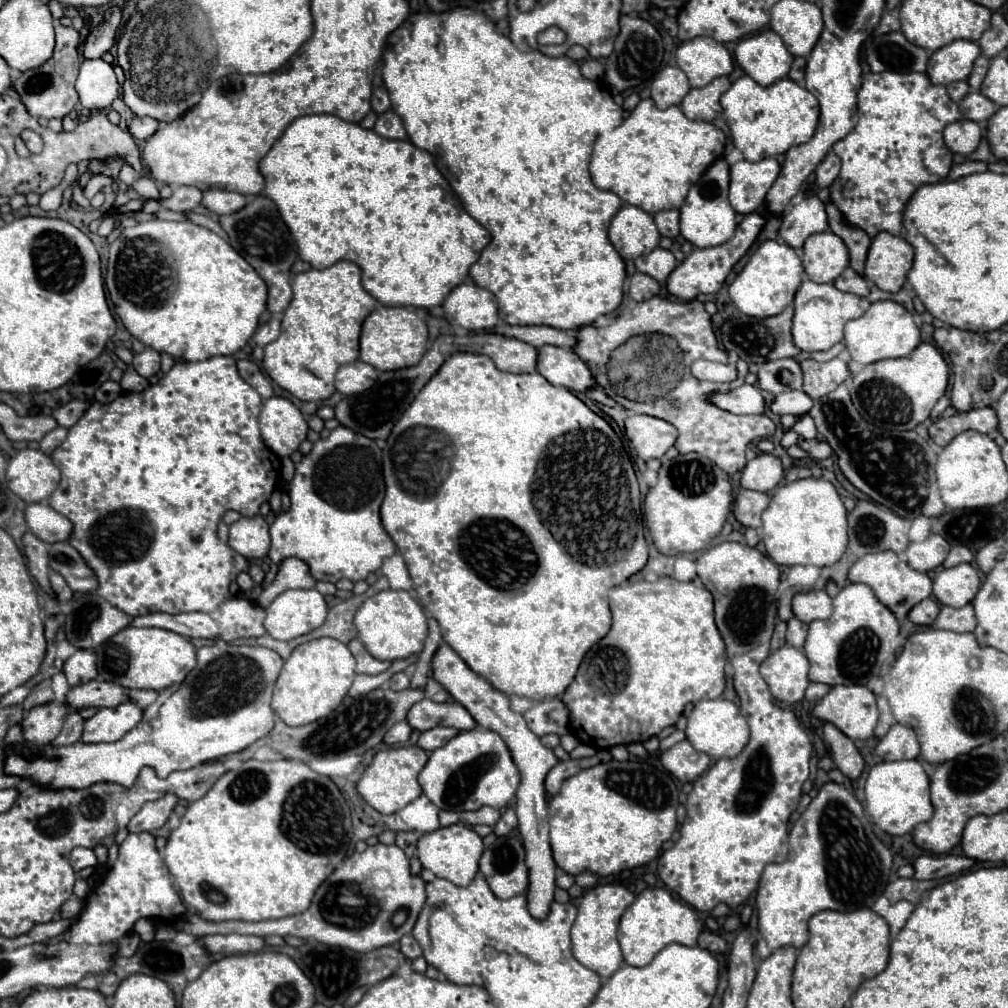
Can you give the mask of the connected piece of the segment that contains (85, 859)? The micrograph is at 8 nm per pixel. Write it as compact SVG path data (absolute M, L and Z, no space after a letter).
M76 847L72 853L70 853L70 863L72 863L72 869L78 873L86 867L94 867L98 863L96 855L92 849L86 849L86 847Z

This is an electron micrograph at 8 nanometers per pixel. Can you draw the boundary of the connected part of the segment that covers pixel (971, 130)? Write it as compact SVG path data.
M968 119L954 121L954 123L950 123L950 125L944 129L946 147L948 147L952 153L970 155L970 153L978 147L980 139L982 139L982 131L980 131L978 123L968 121Z

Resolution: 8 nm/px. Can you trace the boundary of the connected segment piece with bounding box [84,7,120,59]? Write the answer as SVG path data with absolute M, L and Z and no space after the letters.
M110 7L104 15L104 21L88 35L88 39L84 43L84 57L98 59L106 51L110 51L110 47L116 41L118 25L120 25L120 7Z

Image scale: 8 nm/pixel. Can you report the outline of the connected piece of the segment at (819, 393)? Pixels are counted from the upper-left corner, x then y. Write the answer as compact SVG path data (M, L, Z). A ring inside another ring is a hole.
M806 359L800 363L804 371L804 391L812 397L824 397L826 393L834 391L838 385L852 377L852 371L846 361L832 359L826 363L818 363L814 359Z

